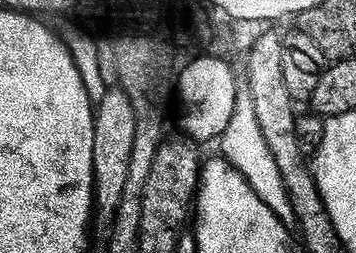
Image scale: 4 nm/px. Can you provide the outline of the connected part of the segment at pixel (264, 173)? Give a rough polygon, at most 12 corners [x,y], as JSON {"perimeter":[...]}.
{"perimeter":[[249,92],[239,93],[221,157],[276,212],[294,213]]}

